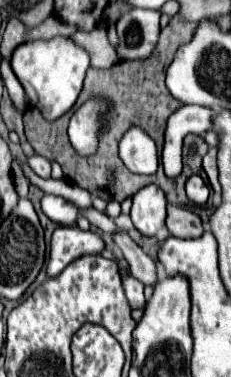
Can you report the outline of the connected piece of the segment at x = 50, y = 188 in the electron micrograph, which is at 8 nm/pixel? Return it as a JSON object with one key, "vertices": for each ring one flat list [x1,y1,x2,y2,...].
{"vertices":[[26,165,24,169,24,175,30,179,30,183,34,183,36,187,40,187,44,193,54,193,54,195,62,195,64,199,76,203,78,207,90,207,92,201,90,201,90,193,84,191,82,187,62,179,62,181,54,181,54,179,40,179,32,173,32,169]]}

